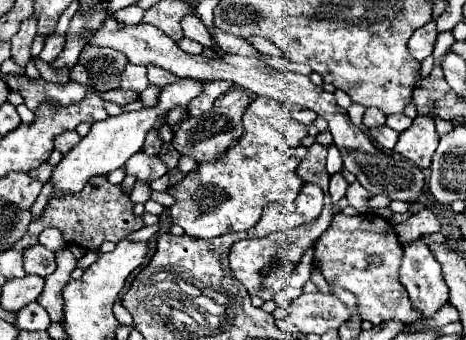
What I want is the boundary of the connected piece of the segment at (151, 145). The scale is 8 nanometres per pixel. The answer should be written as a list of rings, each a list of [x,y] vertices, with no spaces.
[[[153,128],[153,132],[149,132],[149,136],[147,136],[147,140],[145,140],[145,144],[143,144],[143,152],[147,152],[147,154],[159,154],[159,150],[161,150],[161,140],[159,140],[159,136],[155,134],[155,130],[157,128]]]

